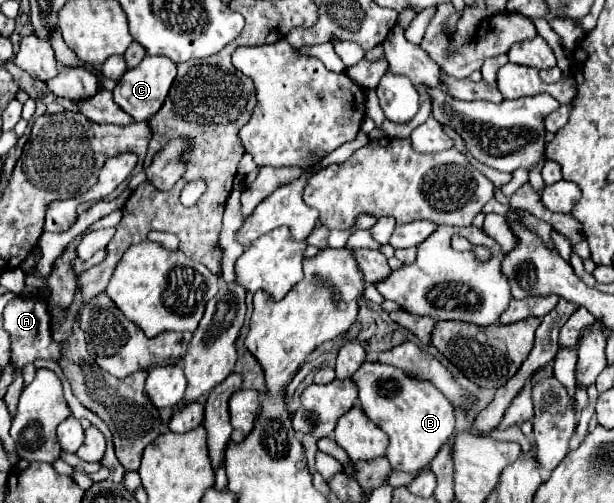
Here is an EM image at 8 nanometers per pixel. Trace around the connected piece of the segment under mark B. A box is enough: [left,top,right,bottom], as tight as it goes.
[352,361,456,473]

